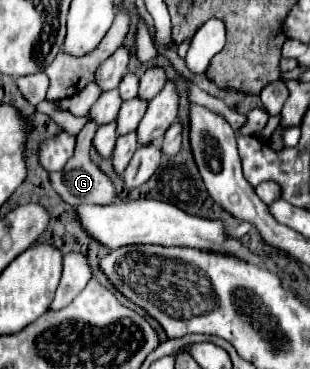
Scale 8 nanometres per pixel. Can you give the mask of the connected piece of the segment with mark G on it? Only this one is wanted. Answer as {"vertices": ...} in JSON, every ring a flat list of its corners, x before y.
{"vertices":[[88,120,86,126,82,128,82,132,76,136,76,154,68,160,68,164,62,172,52,172,50,174,54,190,62,196,64,202,68,202,72,206,78,206,78,204,100,204,100,206,104,206,104,204,114,204,118,200,118,192,116,192,112,180,90,158,92,138,94,138,98,126,100,124,96,124,94,120]]}

